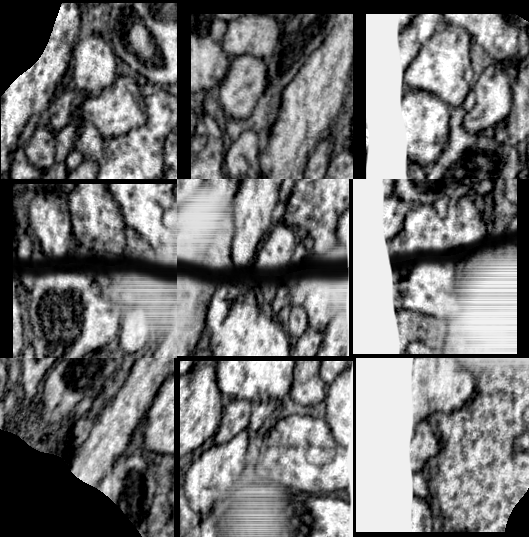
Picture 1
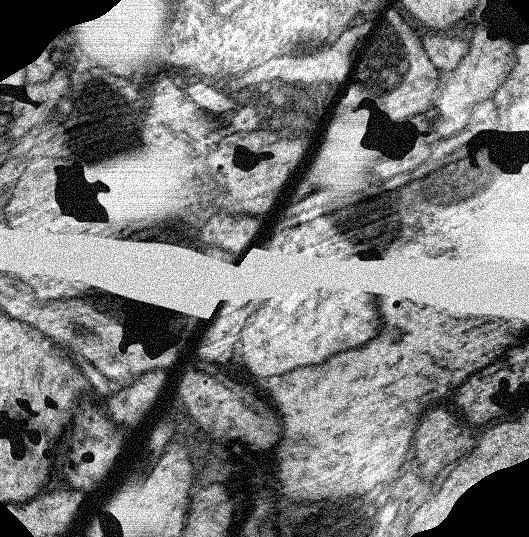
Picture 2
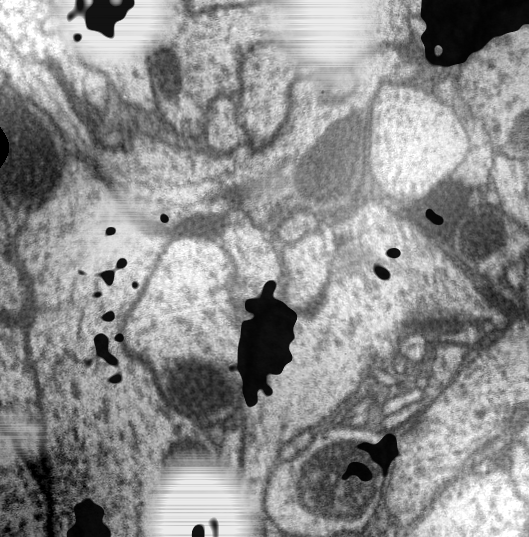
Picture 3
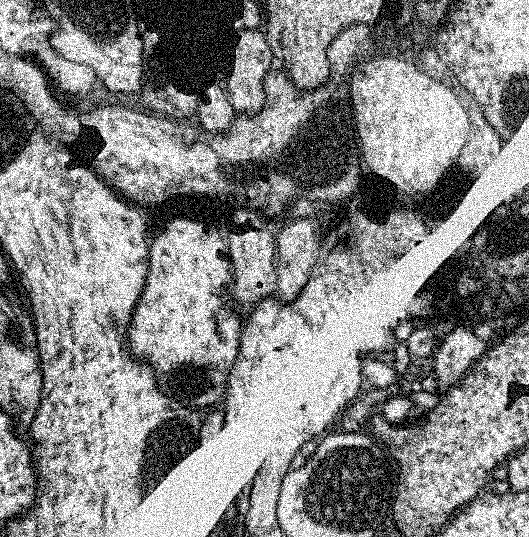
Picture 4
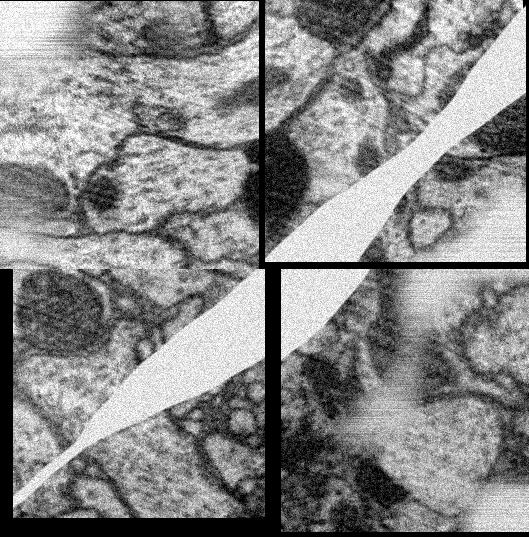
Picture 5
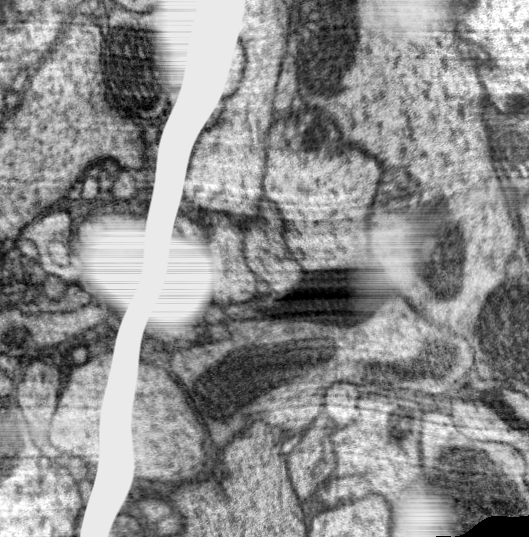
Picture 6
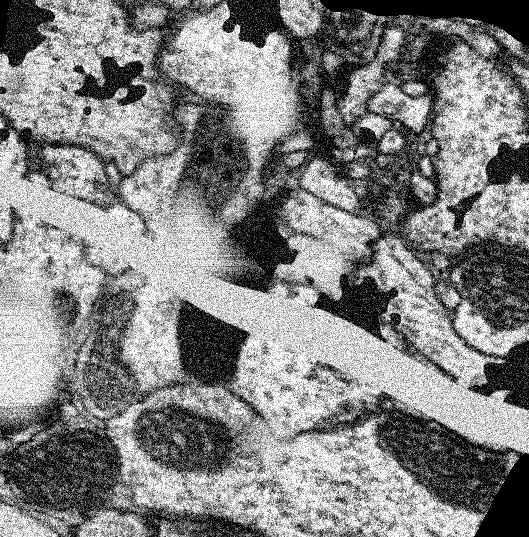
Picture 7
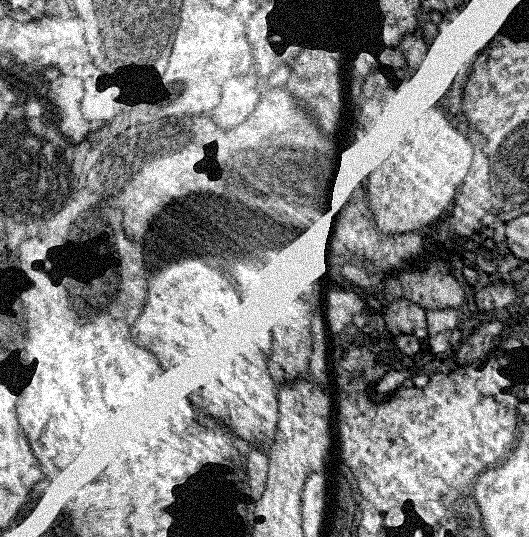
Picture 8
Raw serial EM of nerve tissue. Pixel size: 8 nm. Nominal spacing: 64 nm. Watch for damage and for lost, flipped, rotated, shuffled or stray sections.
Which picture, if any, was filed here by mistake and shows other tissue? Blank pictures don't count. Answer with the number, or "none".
1

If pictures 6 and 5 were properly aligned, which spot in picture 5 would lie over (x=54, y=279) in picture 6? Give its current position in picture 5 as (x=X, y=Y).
(x=286, y=484)

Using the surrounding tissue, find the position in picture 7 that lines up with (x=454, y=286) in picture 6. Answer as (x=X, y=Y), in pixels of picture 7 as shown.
(x=142, y=435)

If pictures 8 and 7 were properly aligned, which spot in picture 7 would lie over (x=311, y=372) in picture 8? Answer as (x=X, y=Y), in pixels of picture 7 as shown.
(x=364, y=267)

